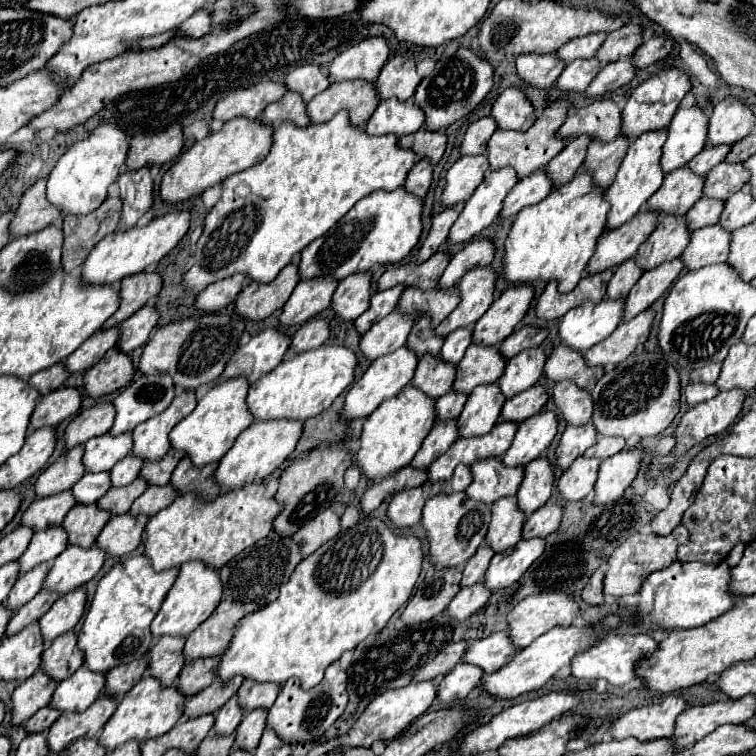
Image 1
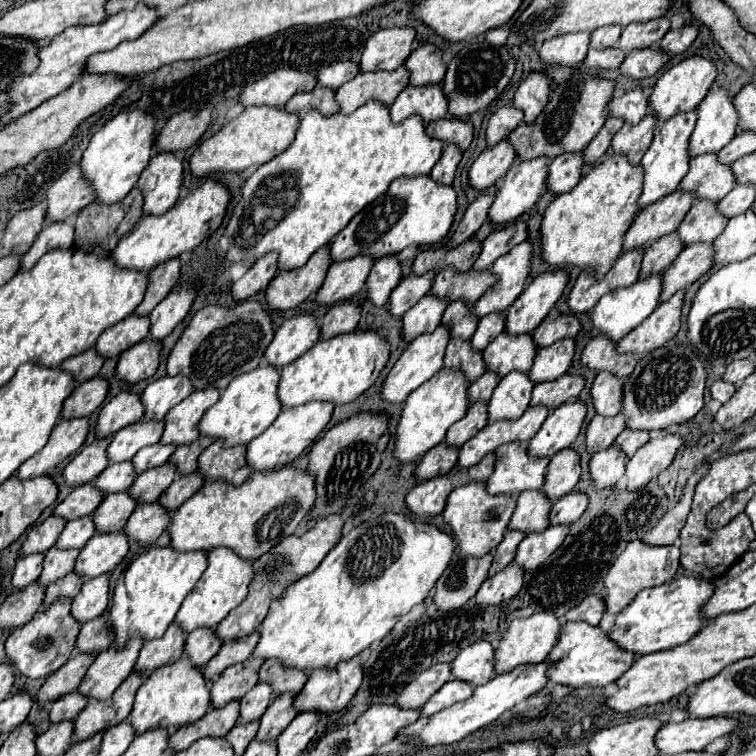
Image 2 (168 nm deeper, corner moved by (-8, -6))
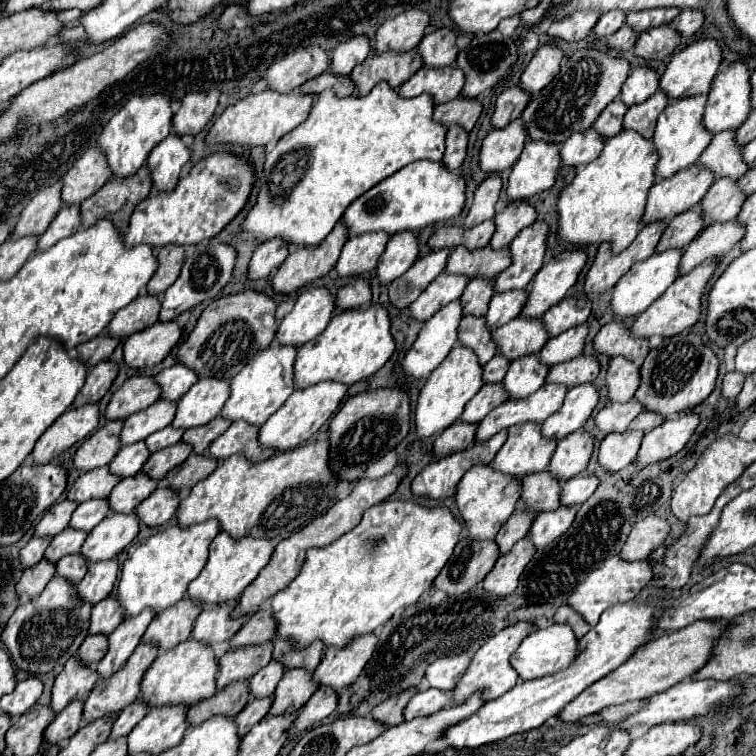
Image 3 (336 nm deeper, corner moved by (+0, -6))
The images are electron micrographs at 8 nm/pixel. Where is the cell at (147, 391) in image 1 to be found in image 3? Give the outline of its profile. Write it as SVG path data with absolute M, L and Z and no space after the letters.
M174 365L170 369L164 369L154 377L154 383L162 391L160 399L170 401L170 403L178 401L196 381L198 381L198 377L194 375L194 371L190 371L188 367L182 367L182 365Z

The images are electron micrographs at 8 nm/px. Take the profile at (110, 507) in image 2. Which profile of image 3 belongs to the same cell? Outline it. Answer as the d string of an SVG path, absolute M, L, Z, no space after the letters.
M138 473L138 477L120 479L120 483L112 489L112 493L108 497L110 511L128 515L130 511L136 509L136 505L140 501L144 501L156 489L156 485L158 485L156 481L144 477L142 473Z

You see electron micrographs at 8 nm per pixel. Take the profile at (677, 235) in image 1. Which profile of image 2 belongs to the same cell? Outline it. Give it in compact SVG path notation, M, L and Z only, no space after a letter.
M696 199L676 231L686 245L696 241L712 243L722 233L726 223L728 219L718 211L716 203L710 203L708 199Z

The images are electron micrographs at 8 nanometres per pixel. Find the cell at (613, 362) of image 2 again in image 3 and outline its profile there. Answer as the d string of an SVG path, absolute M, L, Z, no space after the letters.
M610 321L594 337L594 349L606 355L608 359L624 357L628 361L640 363L648 355L650 347L646 339L630 337L630 331L622 323Z

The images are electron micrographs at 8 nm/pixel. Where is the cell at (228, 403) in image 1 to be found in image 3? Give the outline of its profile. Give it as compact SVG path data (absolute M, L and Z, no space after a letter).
M272 343L268 349L260 351L230 381L230 399L224 403L218 415L228 421L246 421L248 425L256 425L256 427L264 425L266 419L272 413L276 413L294 391L294 381L292 381L294 355L296 355L296 347L278 347L278 343Z

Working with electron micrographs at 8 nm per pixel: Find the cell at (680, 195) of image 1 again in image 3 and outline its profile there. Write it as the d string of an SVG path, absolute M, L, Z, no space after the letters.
M728 131L726 135L714 135L710 145L698 157L696 165L712 171L716 179L730 177L732 181L738 181L748 171L742 163L740 147L734 147L734 131Z

